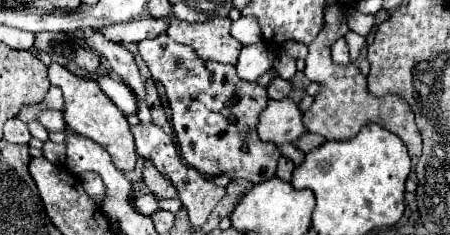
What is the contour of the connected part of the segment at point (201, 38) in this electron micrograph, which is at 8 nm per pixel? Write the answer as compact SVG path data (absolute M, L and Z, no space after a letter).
M218 17L210 23L182 23L178 19L172 19L166 33L174 41L190 45L202 59L236 65L242 43L230 35L230 25L232 21L228 17Z

